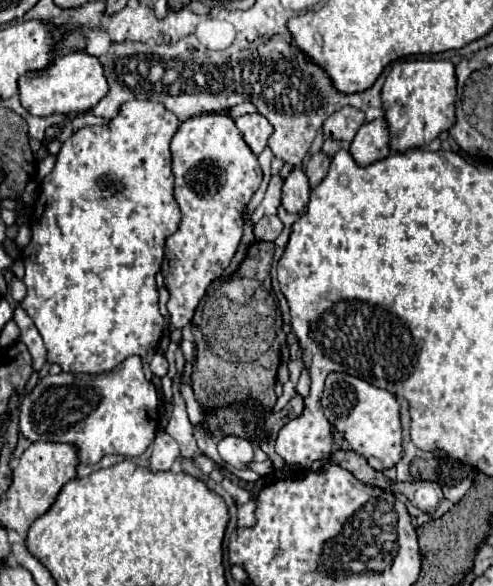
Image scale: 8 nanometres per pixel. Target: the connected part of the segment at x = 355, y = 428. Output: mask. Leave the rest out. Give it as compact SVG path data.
M331 372L325 380L321 402L325 416L335 426L335 430L343 434L349 448L363 454L375 470L387 470L399 462L399 458L403 456L399 402L391 392L375 388L351 374Z

